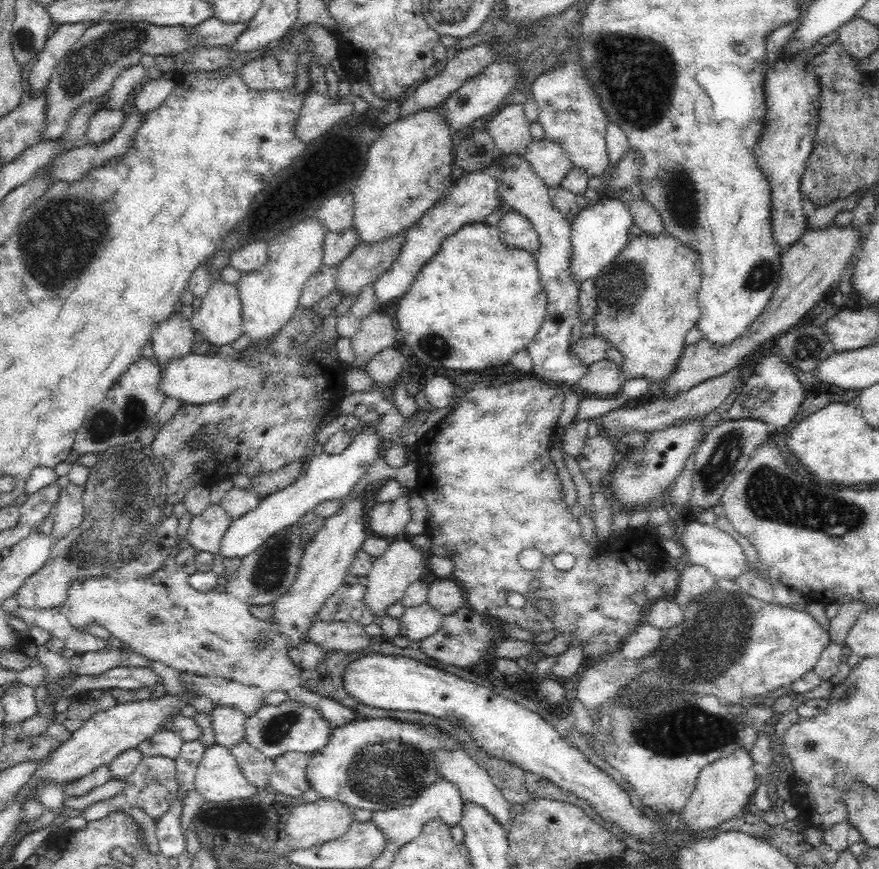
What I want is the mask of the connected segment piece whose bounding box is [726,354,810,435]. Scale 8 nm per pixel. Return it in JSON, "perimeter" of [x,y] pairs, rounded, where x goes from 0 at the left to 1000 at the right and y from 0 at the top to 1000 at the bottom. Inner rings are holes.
{"perimeter":[[[879,407],[862,415],[862,421],[858,421],[858,428],[853,437],[849,440],[846,449],[842,451],[840,460],[832,465],[830,472],[827,472],[826,481],[828,483],[842,482],[865,482],[875,490],[877,499],[890,499],[893,493],[896,493],[903,481],[911,472],[922,467],[917,463],[917,451],[906,433],[904,425],[886,407]]]}

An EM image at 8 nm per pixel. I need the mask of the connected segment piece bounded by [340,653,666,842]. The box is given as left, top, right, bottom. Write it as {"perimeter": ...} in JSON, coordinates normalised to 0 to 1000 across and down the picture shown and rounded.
{"perimeter":[[[421,751],[412,757],[403,759],[387,778],[391,793],[398,797],[410,809],[423,812],[423,815],[437,815],[437,817],[469,817],[469,819],[480,819],[498,826],[507,826],[526,838],[530,838],[538,847],[538,852],[544,858],[547,858],[555,868],[573,872],[578,877],[590,881],[594,886],[600,886],[605,891],[622,895],[635,907],[645,909],[651,914],[664,919],[678,931],[678,934],[688,941],[692,946],[697,946],[710,957],[720,962],[724,967],[758,967],[758,961],[751,954],[753,945],[742,942],[733,938],[733,932],[728,933],[717,924],[713,911],[705,908],[695,894],[692,894],[687,887],[669,878],[664,869],[658,862],[646,857],[642,850],[635,846],[635,840],[623,833],[621,829],[614,826],[612,822],[601,817],[593,810],[584,808],[564,796],[557,796],[555,792],[548,792],[544,787],[530,785],[526,780],[519,780],[514,776],[505,773],[499,769],[489,768],[481,764],[480,761],[471,759],[462,755],[448,755],[435,751]]]}

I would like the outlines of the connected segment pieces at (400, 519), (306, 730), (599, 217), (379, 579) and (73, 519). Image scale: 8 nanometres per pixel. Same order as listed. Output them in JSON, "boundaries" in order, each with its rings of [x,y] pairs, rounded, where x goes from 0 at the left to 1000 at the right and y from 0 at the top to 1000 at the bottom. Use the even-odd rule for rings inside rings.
{"boundaries":[[[[455,572],[448,578],[427,579],[419,589],[421,617],[446,619],[465,603],[464,573]]],[[[328,803],[319,810],[300,811],[289,824],[280,826],[278,838],[282,854],[300,870],[313,873],[325,865],[356,867],[369,861],[382,835],[373,831],[361,815]]],[[[687,227],[680,234],[662,239],[653,255],[650,255],[652,298],[647,311],[652,321],[660,326],[669,320],[677,321],[712,283],[718,274],[717,261],[720,258],[722,255],[713,235],[701,227]]],[[[445,621],[439,634],[427,643],[423,655],[419,661],[419,673],[414,686],[415,697],[429,708],[438,708],[437,702],[456,690],[462,679],[474,669],[479,669],[480,663],[487,661],[485,650],[486,640],[473,633],[466,624],[460,621]]],[[[82,556],[69,562],[61,585],[61,609],[58,618],[68,620],[91,605],[96,595],[94,566],[92,559]]]]}

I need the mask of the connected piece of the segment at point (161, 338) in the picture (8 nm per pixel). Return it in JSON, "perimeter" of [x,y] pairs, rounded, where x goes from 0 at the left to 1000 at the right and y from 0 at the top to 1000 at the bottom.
{"perimeter":[[[196,361],[179,373],[172,386],[176,417],[191,417],[217,406],[222,381],[216,369],[207,362]]]}

